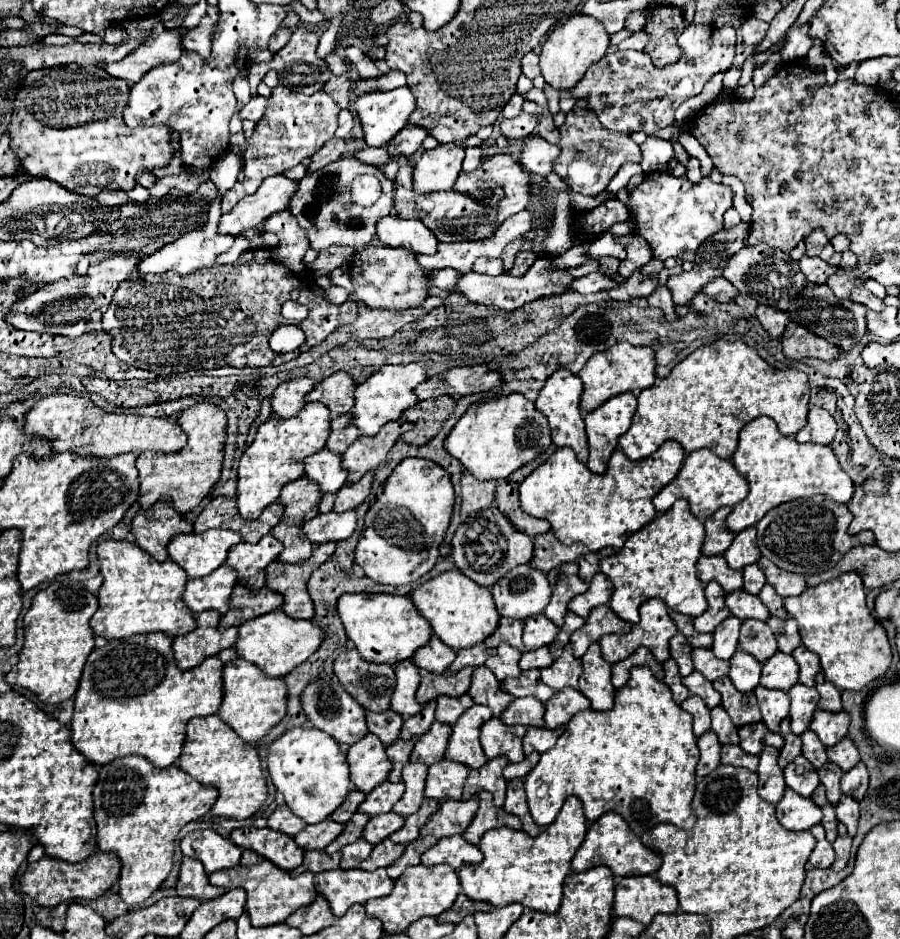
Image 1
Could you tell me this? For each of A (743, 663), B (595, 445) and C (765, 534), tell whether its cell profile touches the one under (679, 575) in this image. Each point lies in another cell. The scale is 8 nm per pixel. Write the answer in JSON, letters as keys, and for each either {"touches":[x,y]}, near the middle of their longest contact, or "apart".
{"A":"apart","B":"apart","C":"apart"}

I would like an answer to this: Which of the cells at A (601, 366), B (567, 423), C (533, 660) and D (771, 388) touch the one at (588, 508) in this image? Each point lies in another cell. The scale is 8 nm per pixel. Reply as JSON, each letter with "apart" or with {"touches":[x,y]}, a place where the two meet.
{"A":"apart","B":{"touches":[574,453]},"C":"apart","D":{"touches":[654,451]}}

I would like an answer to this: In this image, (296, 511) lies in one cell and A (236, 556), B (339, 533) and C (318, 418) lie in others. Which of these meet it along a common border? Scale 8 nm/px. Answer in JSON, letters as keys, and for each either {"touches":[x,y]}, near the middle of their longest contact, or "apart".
{"A":{"touches":[279,541]},"B":{"touches":[304,533]},"C":{"touches":[288,483]}}

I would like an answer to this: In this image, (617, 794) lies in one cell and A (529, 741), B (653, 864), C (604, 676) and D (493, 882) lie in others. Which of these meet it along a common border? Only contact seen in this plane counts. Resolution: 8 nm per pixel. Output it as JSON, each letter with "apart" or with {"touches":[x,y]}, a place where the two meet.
{"A":{"touches":[555,742]},"B":{"touches":[620,816]},"C":{"touches":[609,708]},"D":{"touches":[562,807]}}

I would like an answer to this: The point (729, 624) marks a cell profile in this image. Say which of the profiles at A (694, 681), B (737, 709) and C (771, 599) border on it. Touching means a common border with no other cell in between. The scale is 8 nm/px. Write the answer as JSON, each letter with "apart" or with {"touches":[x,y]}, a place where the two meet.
{"A":"apart","B":"apart","C":"apart"}

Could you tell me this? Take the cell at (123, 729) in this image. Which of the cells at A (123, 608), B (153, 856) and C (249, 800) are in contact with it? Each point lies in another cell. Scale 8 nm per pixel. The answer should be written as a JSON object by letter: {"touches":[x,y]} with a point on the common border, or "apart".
{"A":{"touches":[141,633]},"B":{"touches":[140,756]},"C":{"touches":[185,730]}}

